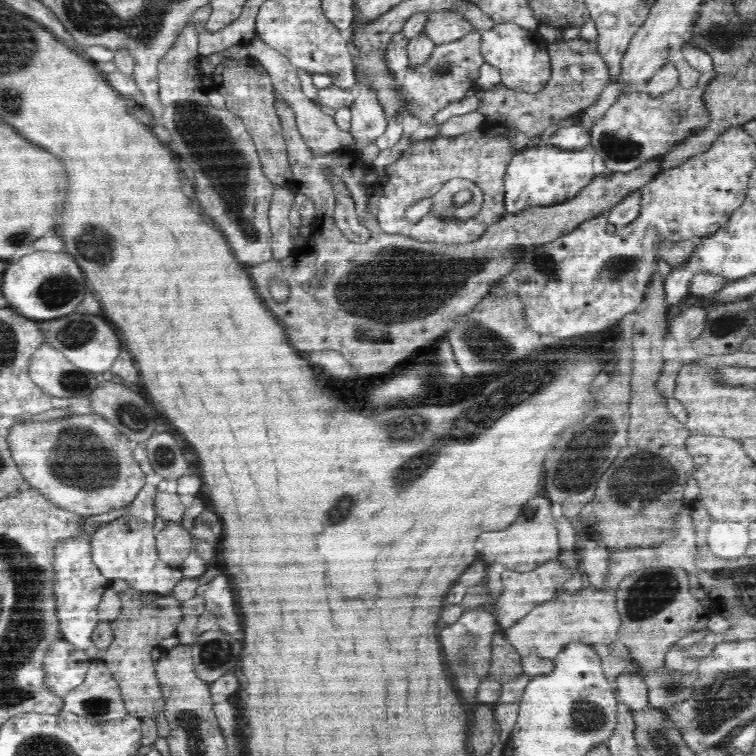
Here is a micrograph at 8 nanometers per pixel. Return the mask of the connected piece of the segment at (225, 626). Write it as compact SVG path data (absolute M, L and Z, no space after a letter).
M226 576L212 578L212 582L200 586L196 594L206 600L206 610L218 618L222 632L234 634L242 630L240 616L236 610L236 600L234 600L234 594L230 590L230 582Z

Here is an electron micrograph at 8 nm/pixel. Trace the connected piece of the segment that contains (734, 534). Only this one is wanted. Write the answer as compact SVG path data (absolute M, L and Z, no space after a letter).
M713 521L708 529L707 544L720 558L738 558L750 544L748 525L732 521Z

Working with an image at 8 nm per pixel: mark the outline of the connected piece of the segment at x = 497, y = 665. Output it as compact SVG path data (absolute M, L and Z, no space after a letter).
M500 632L494 633L491 647L490 677L503 685L523 672L521 657Z

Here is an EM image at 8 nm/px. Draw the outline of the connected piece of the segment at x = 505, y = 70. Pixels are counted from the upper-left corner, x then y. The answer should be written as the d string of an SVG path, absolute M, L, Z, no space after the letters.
M503 22L480 33L480 53L484 62L500 70L504 86L522 92L539 93L547 85L551 77L551 62L546 47L548 42L536 30L522 28L513 22Z

